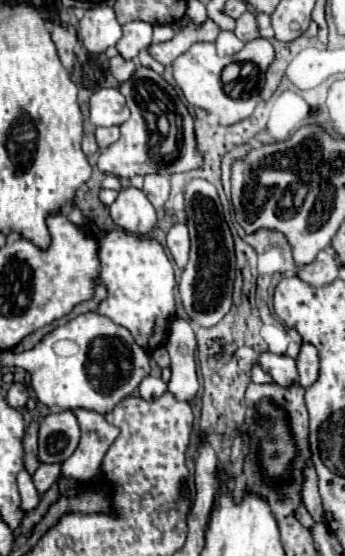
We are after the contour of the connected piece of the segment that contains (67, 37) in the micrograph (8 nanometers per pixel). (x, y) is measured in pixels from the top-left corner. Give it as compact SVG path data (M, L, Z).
M54 25L52 27L52 41L58 49L58 57L62 61L62 65L66 69L70 69L74 65L74 45L76 45L76 35L72 29L64 29L62 25Z

